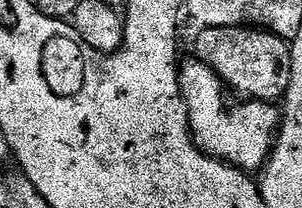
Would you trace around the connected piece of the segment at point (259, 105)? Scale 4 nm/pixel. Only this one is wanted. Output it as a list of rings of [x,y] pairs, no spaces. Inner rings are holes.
[[[190,58],[187,64],[185,61],[181,65],[178,85],[186,104],[194,145],[223,164],[241,168],[247,174],[257,173],[270,158],[280,123],[279,109],[265,100],[246,100],[229,108],[226,105],[228,92],[221,78],[197,58]]]

